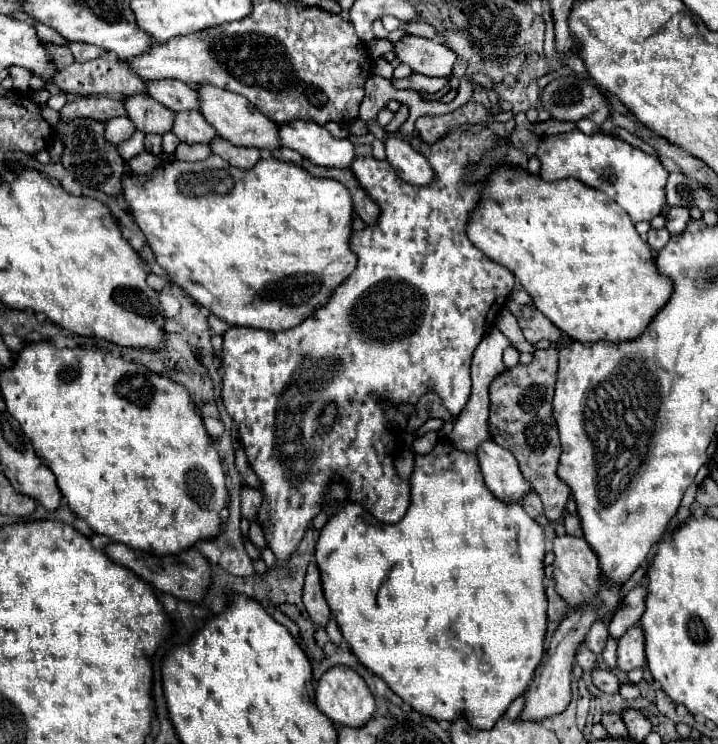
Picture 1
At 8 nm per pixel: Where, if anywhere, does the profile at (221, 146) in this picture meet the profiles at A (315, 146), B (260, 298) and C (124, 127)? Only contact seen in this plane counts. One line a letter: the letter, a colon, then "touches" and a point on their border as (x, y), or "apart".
A: apart
B: touches (236, 166)
C: apart

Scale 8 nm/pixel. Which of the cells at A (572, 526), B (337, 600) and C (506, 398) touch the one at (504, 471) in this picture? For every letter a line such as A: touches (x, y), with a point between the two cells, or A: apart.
A: apart
B: touches (489, 488)
C: touches (517, 462)

